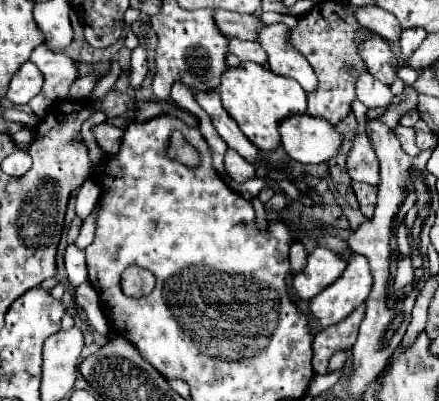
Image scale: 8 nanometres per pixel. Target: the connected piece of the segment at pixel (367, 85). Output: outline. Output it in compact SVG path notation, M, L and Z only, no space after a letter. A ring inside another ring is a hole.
M366 72L356 78L356 96L368 108L384 108L392 100L390 88Z

